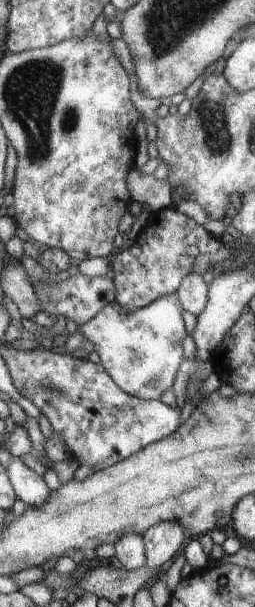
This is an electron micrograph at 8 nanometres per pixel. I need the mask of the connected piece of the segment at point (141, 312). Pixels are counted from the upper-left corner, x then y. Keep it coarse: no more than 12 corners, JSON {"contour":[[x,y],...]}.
{"contour":[[175,293],[80,332],[127,394],[160,400],[187,335]]}

